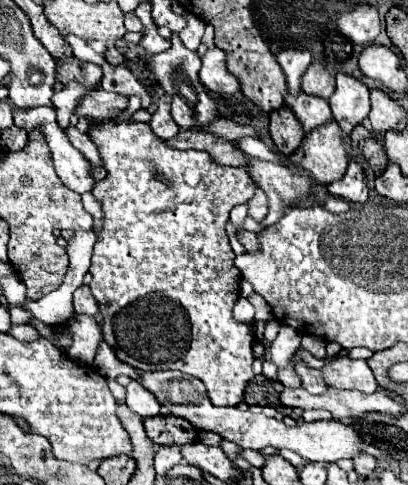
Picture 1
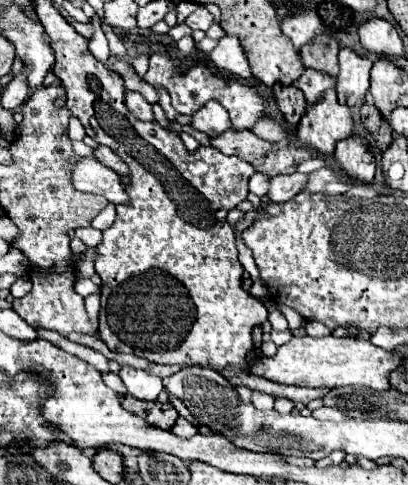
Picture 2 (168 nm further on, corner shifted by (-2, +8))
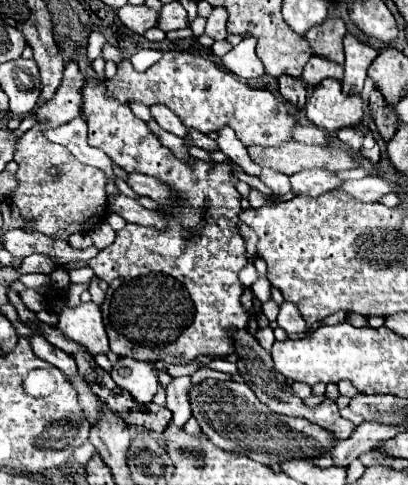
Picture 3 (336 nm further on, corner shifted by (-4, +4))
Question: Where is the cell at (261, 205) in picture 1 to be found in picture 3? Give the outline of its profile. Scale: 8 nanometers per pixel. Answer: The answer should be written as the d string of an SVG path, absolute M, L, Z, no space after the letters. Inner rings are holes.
M312 168L312 170L304 170L298 174L290 176L292 182L292 192L296 196L300 194L308 194L308 196L320 196L324 192L336 190L338 186L342 186L342 178L338 178L334 172L330 170L322 170L322 168Z

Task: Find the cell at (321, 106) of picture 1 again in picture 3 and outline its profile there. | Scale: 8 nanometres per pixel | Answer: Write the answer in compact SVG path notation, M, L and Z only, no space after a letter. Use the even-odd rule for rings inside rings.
M312 56L308 60L308 64L304 66L302 80L306 80L308 86L318 86L326 78L342 80L342 74L344 74L344 68L340 64L328 60L328 58L322 58L322 56Z

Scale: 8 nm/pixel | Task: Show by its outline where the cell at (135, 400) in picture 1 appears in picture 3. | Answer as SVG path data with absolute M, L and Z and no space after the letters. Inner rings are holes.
M118 358L110 376L116 384L132 394L138 404L150 404L158 390L158 376L152 364L134 358Z

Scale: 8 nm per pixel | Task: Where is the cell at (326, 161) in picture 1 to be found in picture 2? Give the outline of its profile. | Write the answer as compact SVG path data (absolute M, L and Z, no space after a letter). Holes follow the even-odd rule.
M328 90L318 104L310 106L298 124L296 138L300 146L314 148L316 152L330 156L336 150L338 140L346 140L352 134L352 114L348 106L336 100L336 92Z

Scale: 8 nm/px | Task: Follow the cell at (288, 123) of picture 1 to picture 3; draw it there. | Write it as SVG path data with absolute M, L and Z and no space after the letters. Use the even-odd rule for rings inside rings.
M282 74L278 78L278 84L280 84L280 94L290 104L294 104L296 108L304 108L306 94L308 94L308 86L306 86L306 82L302 78L292 78L288 74Z

